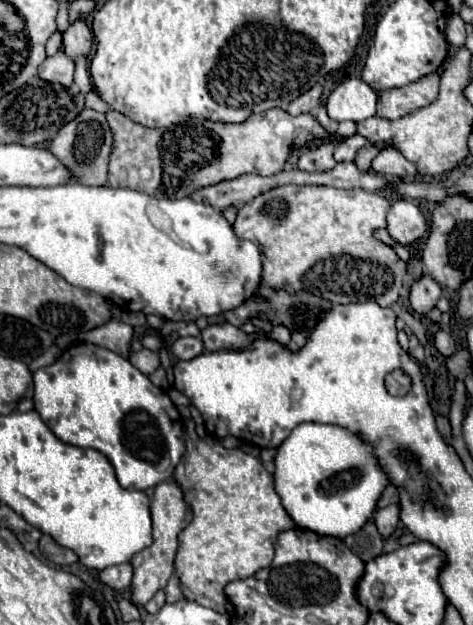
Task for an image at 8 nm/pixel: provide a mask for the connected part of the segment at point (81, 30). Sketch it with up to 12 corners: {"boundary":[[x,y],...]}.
{"boundary":[[83,18],[63,32],[71,58],[89,54],[93,32]]}

